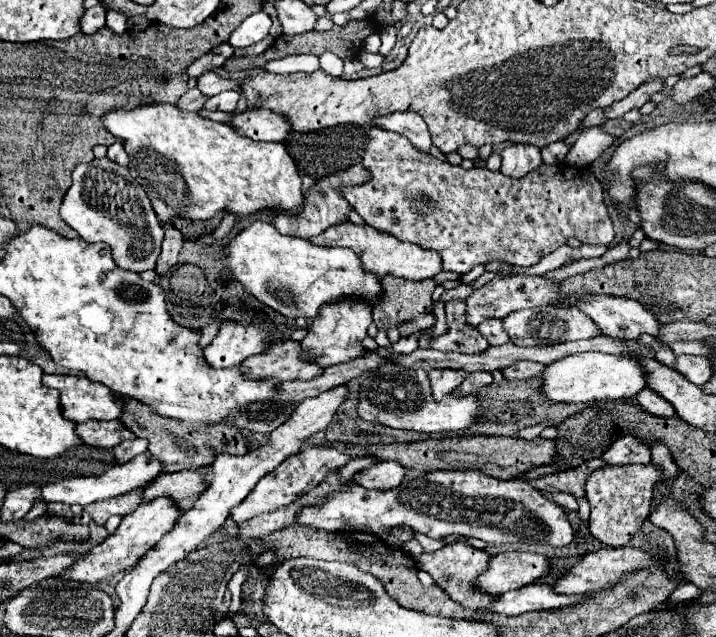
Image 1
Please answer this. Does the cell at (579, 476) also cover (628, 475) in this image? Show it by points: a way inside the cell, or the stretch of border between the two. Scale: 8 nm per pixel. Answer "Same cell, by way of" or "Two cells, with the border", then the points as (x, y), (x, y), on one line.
Two cells, with the border (586, 498), (585, 486), (587, 480), (589, 479), (589, 476), (593, 474), (593, 472), (596, 472), (601, 468), (605, 468), (605, 466), (608, 465)

